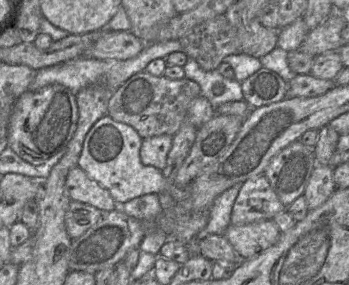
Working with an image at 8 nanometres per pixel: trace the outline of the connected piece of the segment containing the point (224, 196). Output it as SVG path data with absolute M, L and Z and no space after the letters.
M235 184L215 198L210 209L209 221L204 229L204 234L225 234L231 224L233 205L242 184Z

